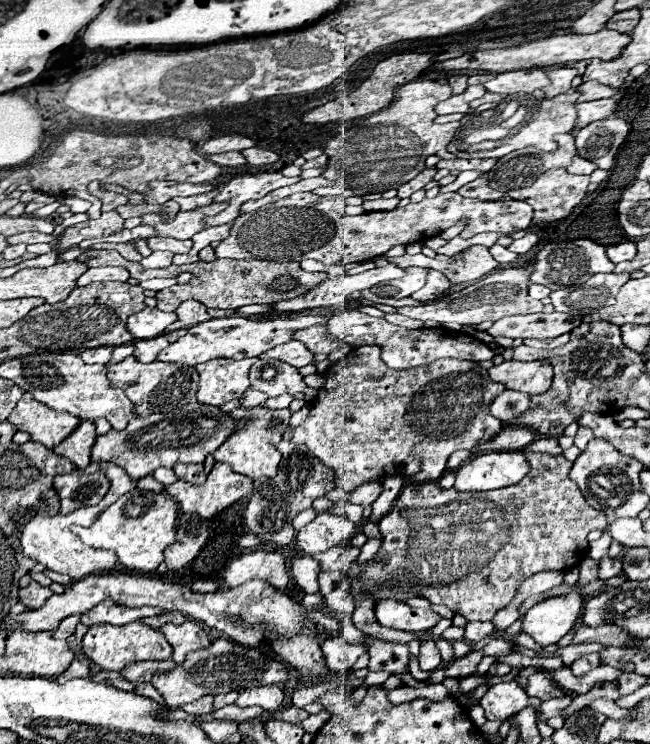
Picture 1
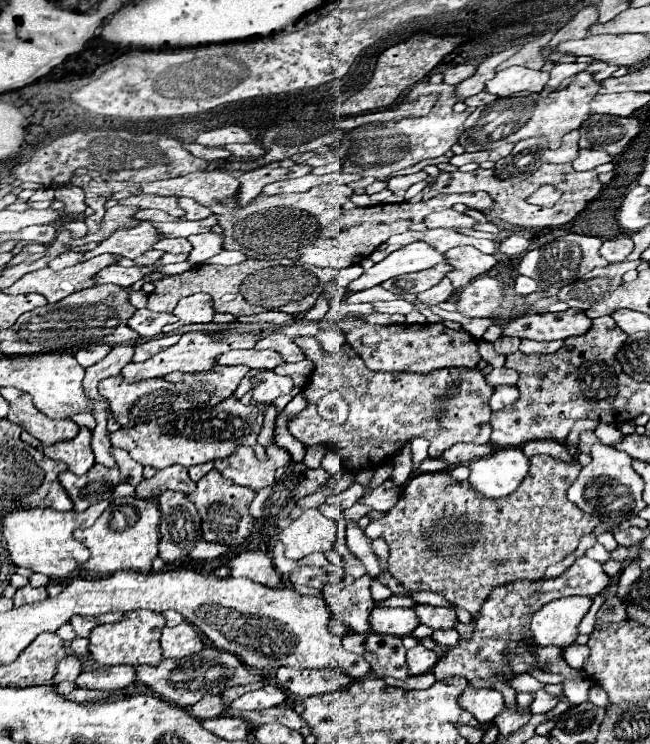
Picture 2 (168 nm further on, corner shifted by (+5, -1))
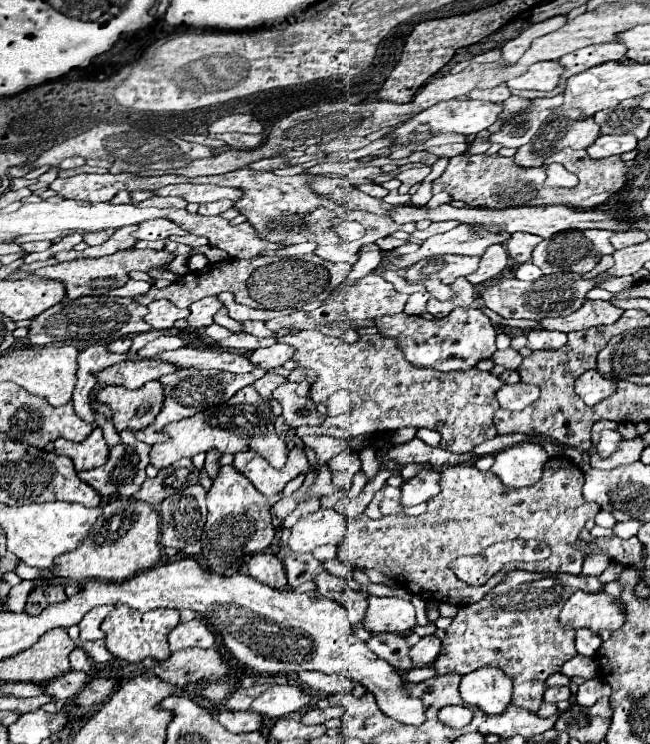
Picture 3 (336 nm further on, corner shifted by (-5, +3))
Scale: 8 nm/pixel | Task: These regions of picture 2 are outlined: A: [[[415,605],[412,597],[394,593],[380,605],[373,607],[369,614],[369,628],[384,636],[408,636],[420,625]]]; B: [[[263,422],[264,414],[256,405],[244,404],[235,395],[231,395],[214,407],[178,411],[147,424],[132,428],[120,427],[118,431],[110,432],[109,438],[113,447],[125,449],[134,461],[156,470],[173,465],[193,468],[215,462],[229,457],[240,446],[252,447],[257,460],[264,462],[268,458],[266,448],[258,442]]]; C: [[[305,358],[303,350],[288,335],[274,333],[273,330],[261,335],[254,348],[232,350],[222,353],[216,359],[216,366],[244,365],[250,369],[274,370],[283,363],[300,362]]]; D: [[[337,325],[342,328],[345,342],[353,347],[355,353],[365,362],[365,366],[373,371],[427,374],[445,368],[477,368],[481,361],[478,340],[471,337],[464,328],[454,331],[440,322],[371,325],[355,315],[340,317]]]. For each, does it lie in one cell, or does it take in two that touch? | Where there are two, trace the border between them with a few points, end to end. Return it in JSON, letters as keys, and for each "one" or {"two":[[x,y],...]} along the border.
{"A":{"two":[[379,605],[406,606],[413,609]]},"B":"one","C":{"two":[[253,348],[272,349],[284,362]]},"D":"one"}

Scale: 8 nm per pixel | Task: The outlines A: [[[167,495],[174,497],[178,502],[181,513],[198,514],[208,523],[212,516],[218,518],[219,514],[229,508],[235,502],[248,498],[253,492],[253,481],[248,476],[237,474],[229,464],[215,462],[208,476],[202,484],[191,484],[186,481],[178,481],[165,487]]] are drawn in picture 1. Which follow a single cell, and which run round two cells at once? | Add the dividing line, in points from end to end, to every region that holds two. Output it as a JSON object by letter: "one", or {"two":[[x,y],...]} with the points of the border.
{"A":"one"}

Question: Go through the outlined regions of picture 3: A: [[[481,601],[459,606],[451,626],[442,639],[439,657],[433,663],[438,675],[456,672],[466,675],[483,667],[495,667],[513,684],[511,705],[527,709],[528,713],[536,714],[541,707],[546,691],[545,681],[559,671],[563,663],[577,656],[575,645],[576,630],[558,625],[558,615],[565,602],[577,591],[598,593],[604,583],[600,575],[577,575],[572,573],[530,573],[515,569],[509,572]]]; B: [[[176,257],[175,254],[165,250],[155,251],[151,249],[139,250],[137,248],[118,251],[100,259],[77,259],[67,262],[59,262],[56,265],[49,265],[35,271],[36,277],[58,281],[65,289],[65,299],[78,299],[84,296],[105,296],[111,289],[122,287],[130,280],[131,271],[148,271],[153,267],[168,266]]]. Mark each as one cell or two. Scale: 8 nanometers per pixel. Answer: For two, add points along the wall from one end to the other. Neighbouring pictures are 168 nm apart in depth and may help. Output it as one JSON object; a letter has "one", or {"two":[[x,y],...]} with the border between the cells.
{"A":"one","B":"one"}

